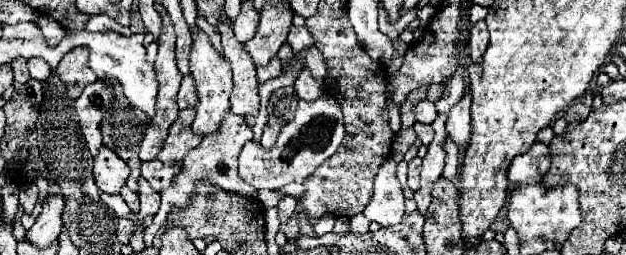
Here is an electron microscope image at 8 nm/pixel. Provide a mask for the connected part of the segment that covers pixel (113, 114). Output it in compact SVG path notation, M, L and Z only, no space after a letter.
M105 80L105 84L111 84L111 88L115 88L115 104L111 104L107 116L103 116L103 144L129 164L131 176L127 180L127 186L137 192L137 178L141 168L138 153L145 128L149 126L149 118L139 108L127 104L123 86L117 80Z

